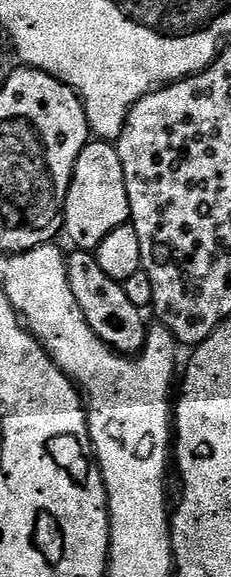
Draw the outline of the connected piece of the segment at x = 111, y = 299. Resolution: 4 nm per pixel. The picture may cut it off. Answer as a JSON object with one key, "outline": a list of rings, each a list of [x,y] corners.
{"outline":[[[74,250],[72,254],[67,259],[69,284],[87,325],[91,325],[98,337],[118,355],[136,356],[144,350],[147,334],[147,322],[145,323],[144,317],[141,316],[144,315],[142,308],[136,307],[130,301],[124,286],[118,280],[103,273],[94,252]]]}

